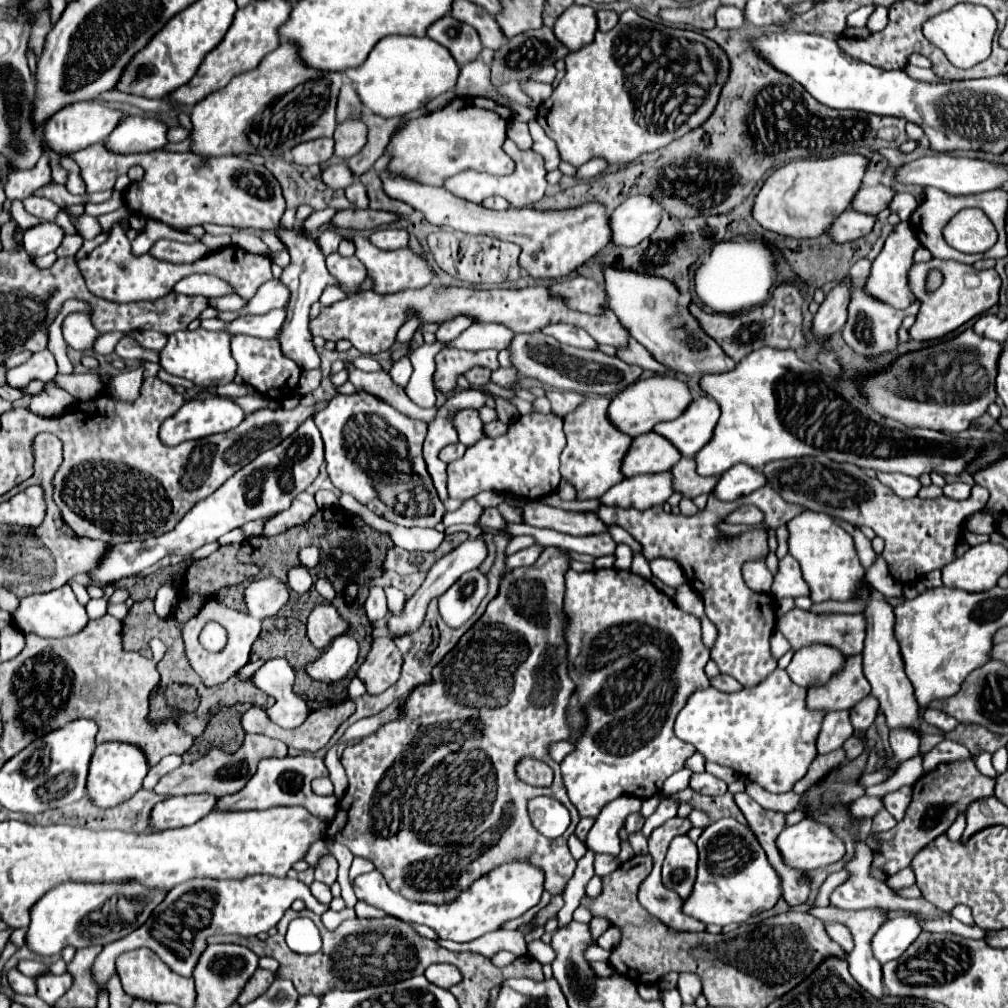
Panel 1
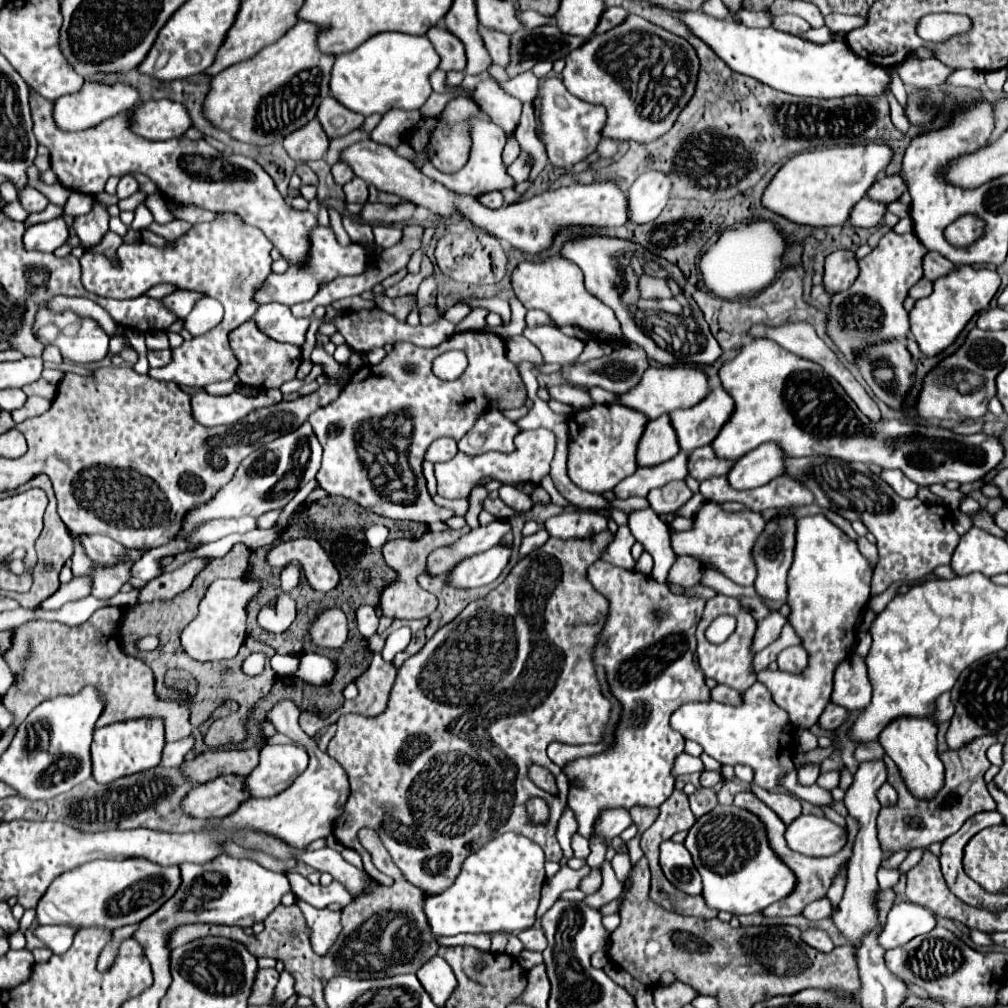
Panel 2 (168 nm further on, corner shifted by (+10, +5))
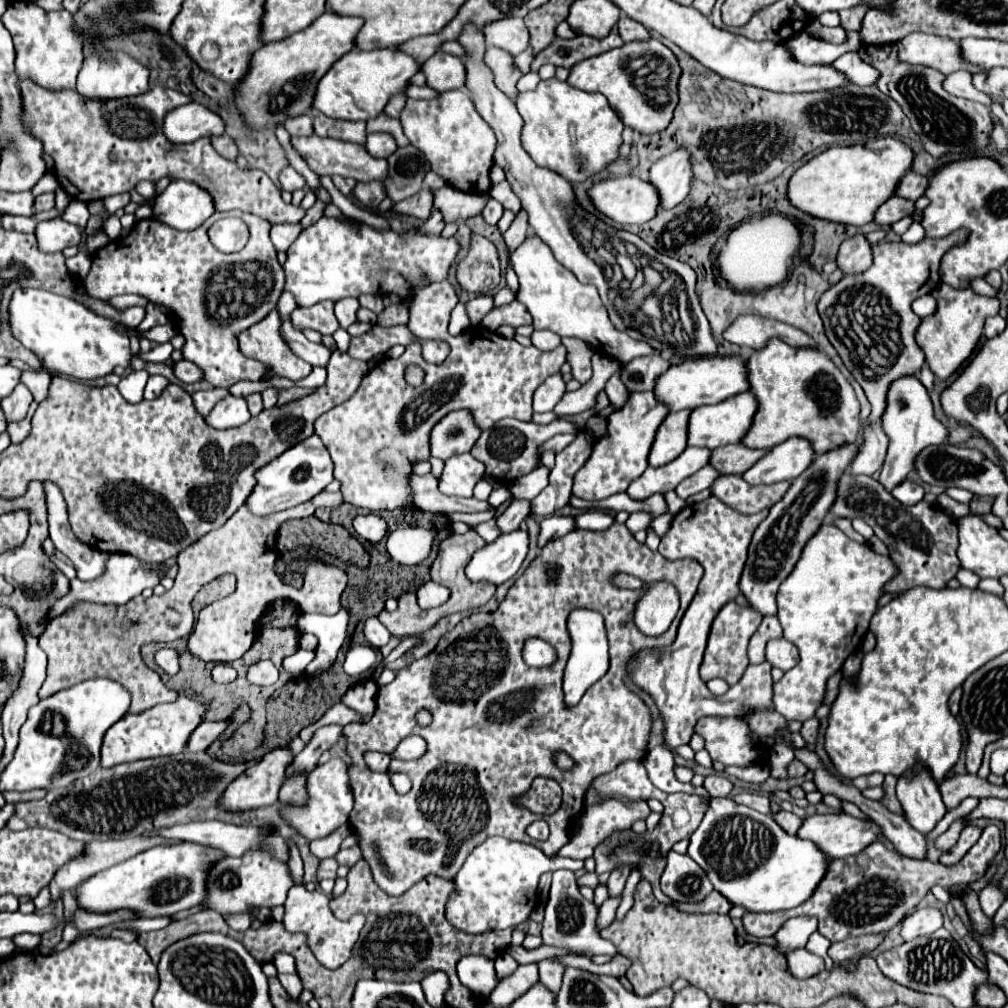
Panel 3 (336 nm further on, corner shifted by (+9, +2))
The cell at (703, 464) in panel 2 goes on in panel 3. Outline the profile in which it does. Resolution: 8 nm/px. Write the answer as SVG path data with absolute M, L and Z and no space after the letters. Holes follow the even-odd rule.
M730 444L722 448L714 448L710 456L710 466L720 474L738 474L742 476L754 460L760 460L766 450L750 450L742 444Z

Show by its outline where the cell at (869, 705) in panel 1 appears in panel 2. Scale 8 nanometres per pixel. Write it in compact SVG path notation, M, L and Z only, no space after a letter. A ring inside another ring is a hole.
M831 703L831 705L827 705L825 711L819 715L817 723L819 723L823 729L831 731L831 729L837 729L837 727L845 721L845 717L847 717L847 709Z

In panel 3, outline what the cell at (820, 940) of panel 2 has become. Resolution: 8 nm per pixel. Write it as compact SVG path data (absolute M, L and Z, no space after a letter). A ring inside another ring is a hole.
M798 948L796 952L788 952L788 968L796 978L810 978L824 970L824 958Z

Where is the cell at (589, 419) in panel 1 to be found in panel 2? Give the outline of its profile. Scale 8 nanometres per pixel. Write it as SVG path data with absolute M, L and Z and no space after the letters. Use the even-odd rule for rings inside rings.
M593 405L575 413L569 419L569 479L585 491L613 491L619 481L633 475L637 469L637 443L645 431L647 421L649 419L643 413L625 405Z

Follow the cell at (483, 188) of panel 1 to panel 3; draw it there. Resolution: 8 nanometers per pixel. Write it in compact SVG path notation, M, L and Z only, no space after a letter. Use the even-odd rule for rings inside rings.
M464 90L442 92L434 100L408 98L400 114L400 122L410 144L426 156L430 170L446 180L446 184L468 194L490 192L490 168L494 166L496 136Z

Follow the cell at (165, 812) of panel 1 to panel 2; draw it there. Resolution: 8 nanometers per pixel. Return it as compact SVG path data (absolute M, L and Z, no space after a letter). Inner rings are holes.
M221 775L209 783L193 787L183 801L185 813L199 819L223 819L237 811L241 803L249 801L245 785L247 775Z

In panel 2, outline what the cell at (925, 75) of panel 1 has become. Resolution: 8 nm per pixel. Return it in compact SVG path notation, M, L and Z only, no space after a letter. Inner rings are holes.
M959 69L955 71L949 79L947 85L955 85L955 87L967 87L971 91L981 93L985 89L985 73L975 71L975 69Z

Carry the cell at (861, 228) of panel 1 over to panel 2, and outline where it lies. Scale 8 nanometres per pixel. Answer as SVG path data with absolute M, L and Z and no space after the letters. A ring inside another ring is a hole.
M865 197L853 207L849 223L855 227L877 227L883 221L885 213L887 213L887 203Z

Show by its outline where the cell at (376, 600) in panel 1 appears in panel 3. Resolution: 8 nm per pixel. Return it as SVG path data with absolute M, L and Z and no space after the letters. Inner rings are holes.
M370 616L364 622L364 638L372 648L382 648L390 640L390 632L380 624L376 616Z

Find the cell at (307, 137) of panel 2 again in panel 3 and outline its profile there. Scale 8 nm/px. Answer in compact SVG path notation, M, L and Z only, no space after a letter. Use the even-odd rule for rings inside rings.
M304 114L304 116L298 116L298 118L288 118L284 128L290 132L290 136L312 136L314 134L310 114Z

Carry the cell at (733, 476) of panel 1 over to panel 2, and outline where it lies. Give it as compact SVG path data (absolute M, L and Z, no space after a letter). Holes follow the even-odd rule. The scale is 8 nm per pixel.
M769 441L753 451L749 451L745 457L741 457L731 473L727 475L733 489L757 489L773 481L775 477L785 473L785 459L787 455L783 449Z

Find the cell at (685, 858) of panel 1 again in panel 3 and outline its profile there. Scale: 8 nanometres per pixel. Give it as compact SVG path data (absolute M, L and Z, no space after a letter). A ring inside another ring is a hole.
M670 850L662 872L662 892L676 902L698 902L712 892L712 884L688 854Z

